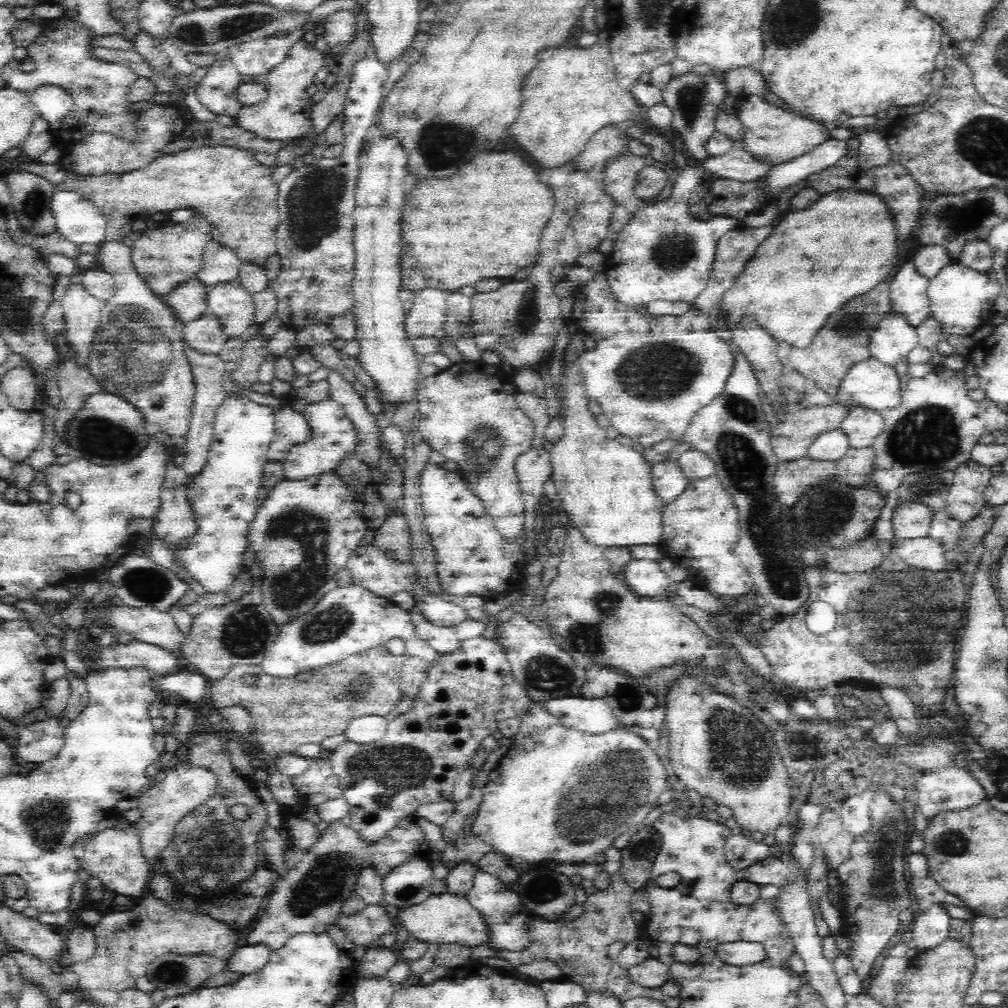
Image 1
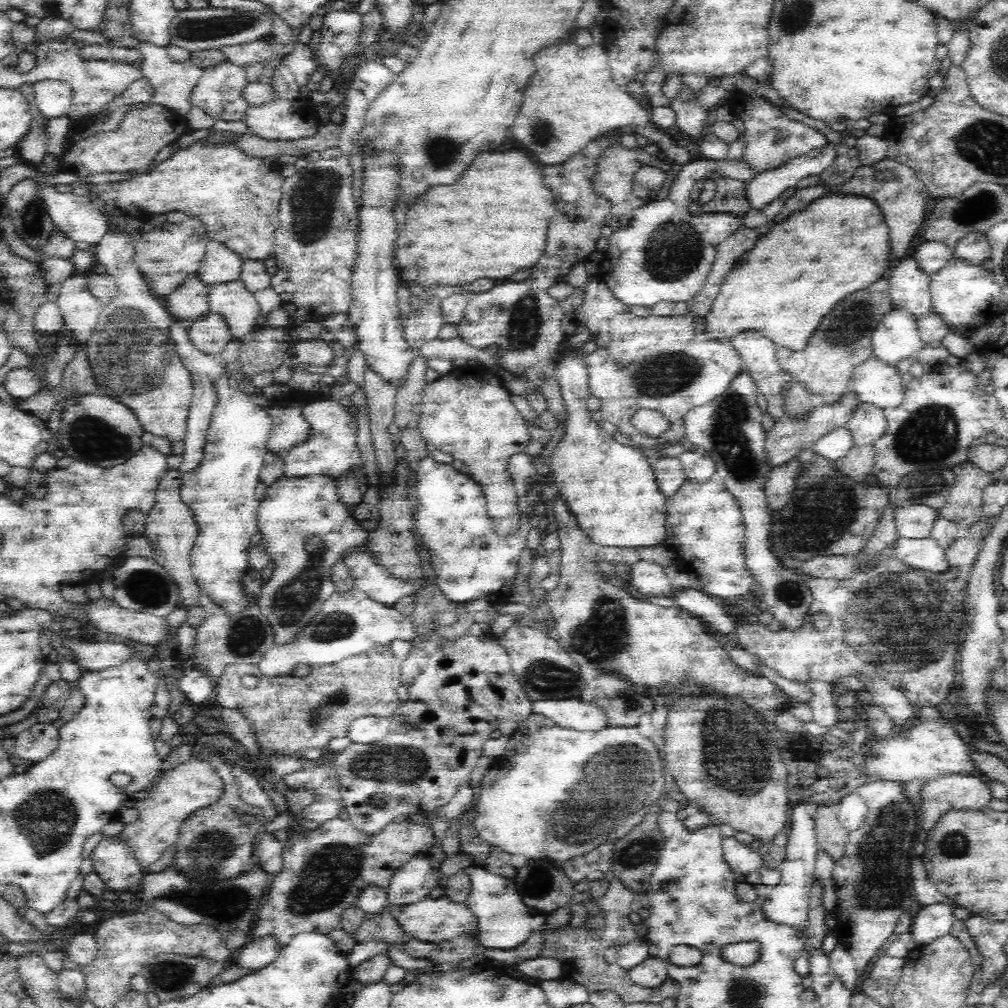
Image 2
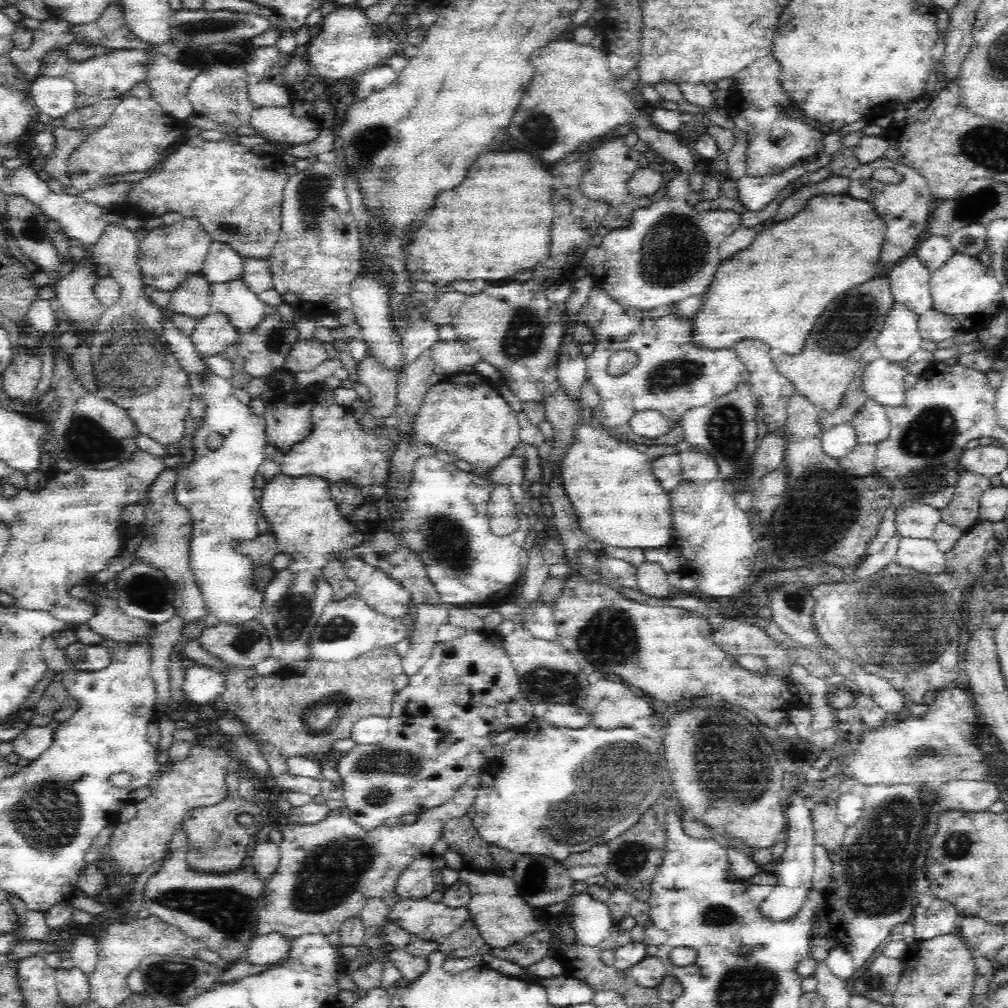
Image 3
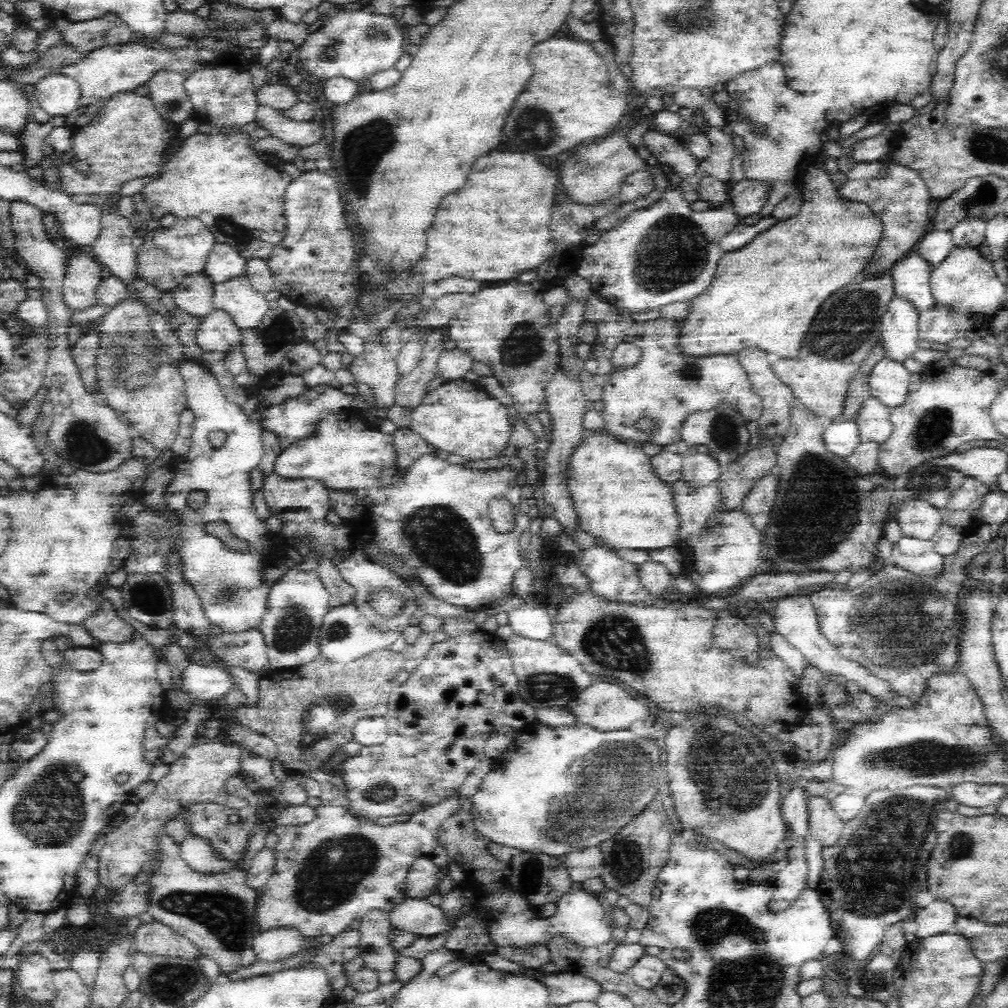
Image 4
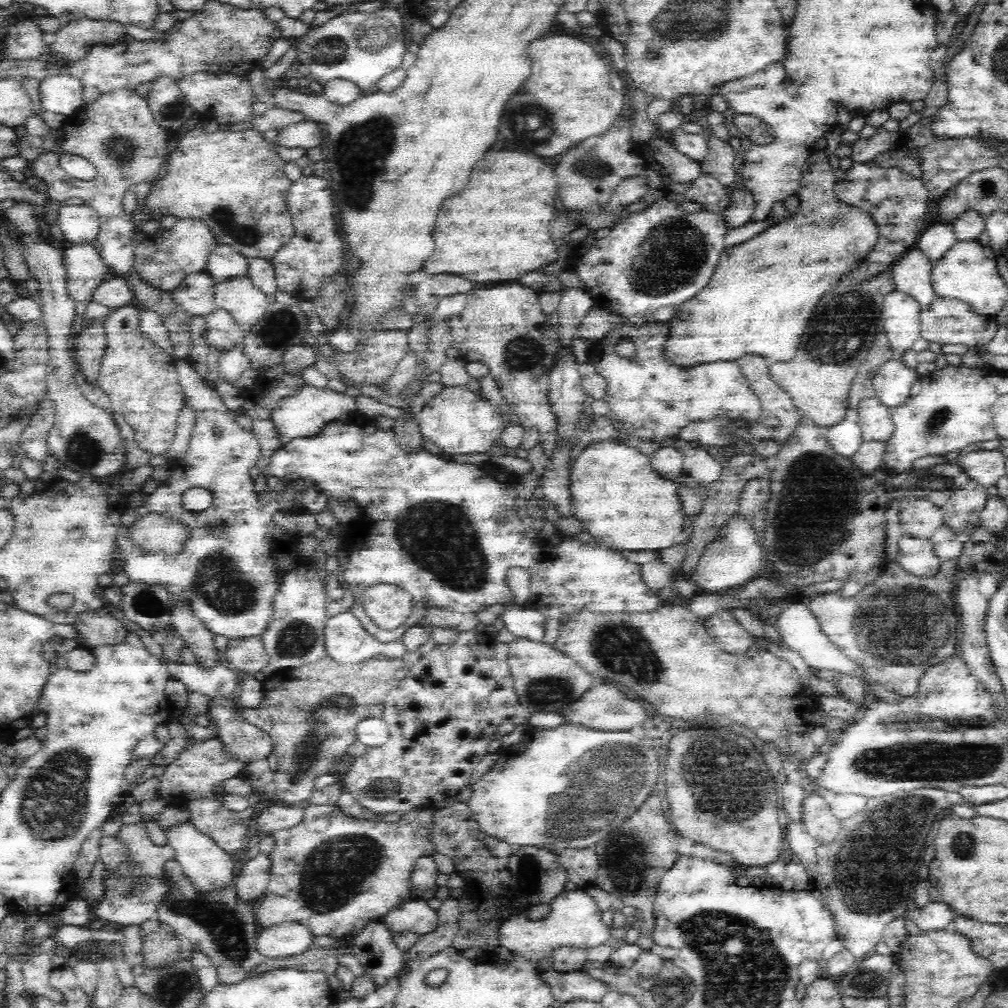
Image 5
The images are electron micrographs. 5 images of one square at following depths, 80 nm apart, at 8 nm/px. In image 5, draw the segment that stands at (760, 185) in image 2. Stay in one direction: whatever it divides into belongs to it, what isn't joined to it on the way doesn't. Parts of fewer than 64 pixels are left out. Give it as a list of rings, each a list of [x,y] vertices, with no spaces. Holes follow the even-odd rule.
[[[738,185],[731,187],[729,193],[729,204],[726,208],[726,221],[728,221],[728,230],[744,226],[752,221],[752,213],[756,208],[756,197],[754,191],[739,188]]]

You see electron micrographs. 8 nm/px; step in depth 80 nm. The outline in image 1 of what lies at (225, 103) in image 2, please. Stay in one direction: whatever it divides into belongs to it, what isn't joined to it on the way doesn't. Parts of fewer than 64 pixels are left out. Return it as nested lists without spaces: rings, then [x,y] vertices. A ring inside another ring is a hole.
[[[230,53],[220,54],[207,69],[206,76],[197,84],[197,99],[218,118],[221,114],[234,118],[243,106],[234,96],[235,88],[242,80]]]

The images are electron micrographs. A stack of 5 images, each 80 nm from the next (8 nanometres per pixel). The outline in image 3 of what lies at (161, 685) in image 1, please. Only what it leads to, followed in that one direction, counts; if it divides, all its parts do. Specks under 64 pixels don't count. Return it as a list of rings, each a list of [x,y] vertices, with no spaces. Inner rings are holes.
[[[188,663],[183,680],[183,691],[190,704],[208,704],[222,694],[224,675],[214,668]]]

